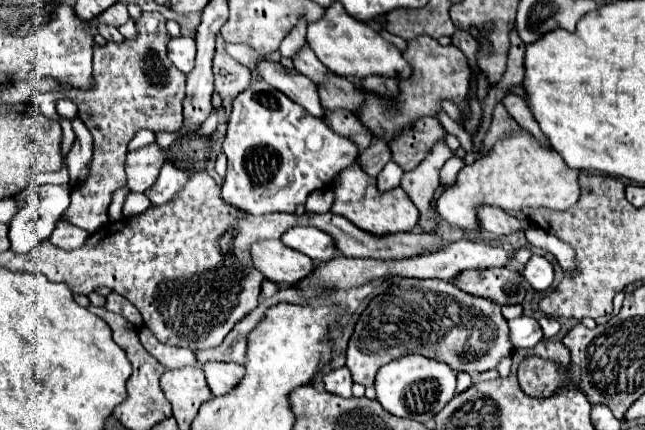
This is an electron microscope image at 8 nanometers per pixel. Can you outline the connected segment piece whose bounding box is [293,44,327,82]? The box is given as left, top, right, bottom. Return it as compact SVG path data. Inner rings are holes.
M305 44L295 56L293 56L293 66L297 72L309 76L313 82L323 82L327 68L317 60L317 56L313 54L313 50Z

